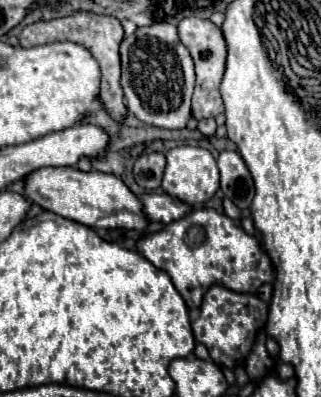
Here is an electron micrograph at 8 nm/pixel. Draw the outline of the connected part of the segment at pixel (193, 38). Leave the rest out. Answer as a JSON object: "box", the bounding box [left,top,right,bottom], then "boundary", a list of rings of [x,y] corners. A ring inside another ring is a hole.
{"box":[178,17,226,119],"boundary":[[[188,17],[178,23],[178,37],[184,47],[190,51],[194,67],[196,67],[196,89],[192,95],[192,117],[194,119],[208,119],[224,113],[224,103],[220,97],[220,81],[226,69],[226,41],[222,29],[216,27],[210,19]]]}

